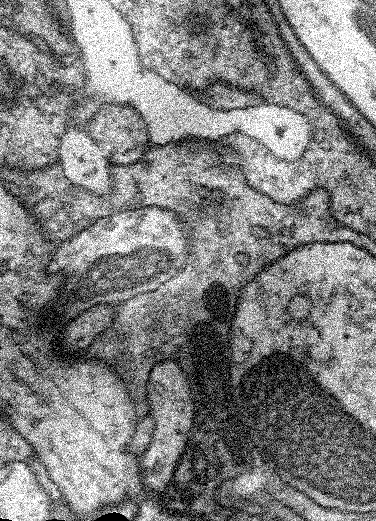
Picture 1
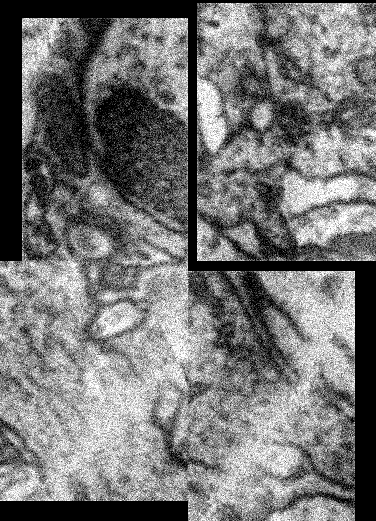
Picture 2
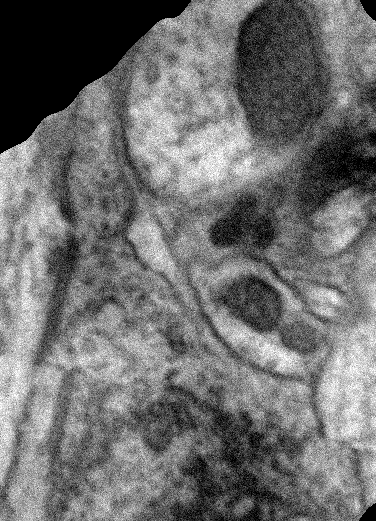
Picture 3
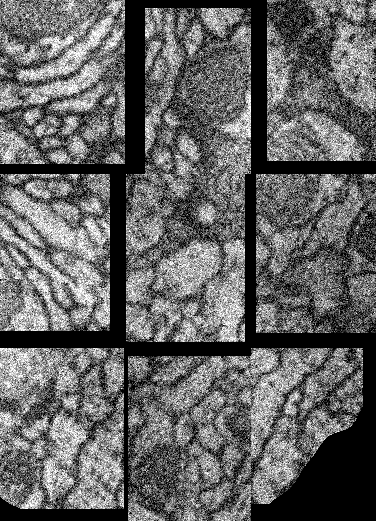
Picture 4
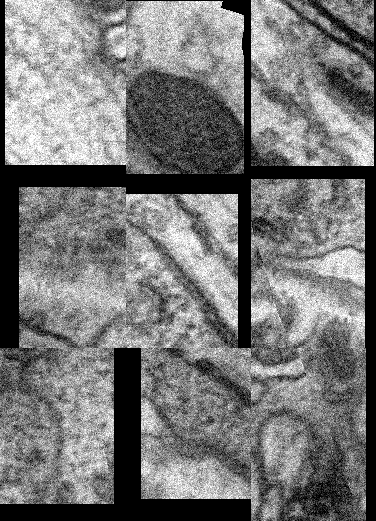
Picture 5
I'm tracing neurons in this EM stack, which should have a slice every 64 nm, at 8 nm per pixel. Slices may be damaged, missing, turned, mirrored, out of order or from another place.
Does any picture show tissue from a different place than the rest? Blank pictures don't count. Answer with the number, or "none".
4

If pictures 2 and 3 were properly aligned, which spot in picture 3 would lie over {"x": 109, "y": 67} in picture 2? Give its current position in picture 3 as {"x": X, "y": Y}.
{"x": 251, "y": 176}

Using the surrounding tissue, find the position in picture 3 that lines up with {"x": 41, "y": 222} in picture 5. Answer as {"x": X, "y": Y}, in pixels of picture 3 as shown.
{"x": 259, "y": 480}

